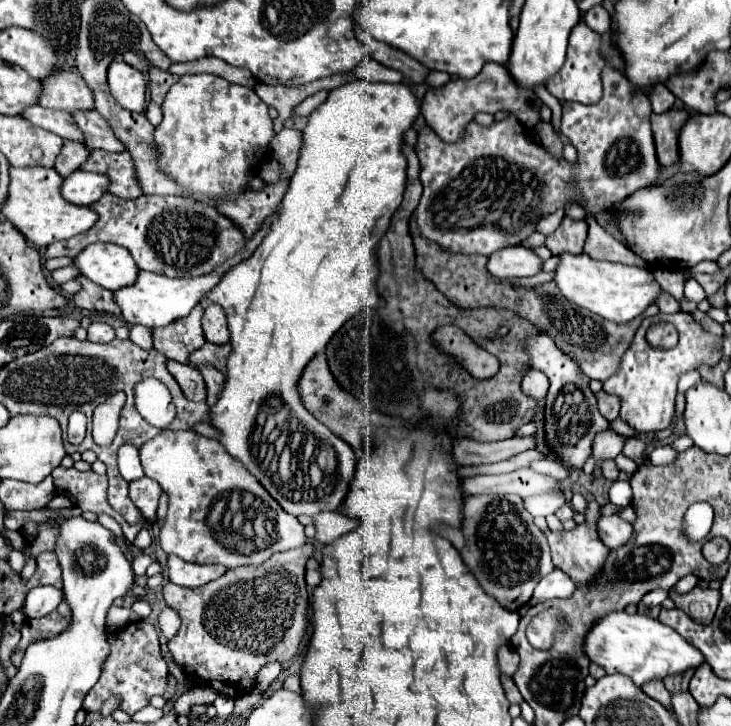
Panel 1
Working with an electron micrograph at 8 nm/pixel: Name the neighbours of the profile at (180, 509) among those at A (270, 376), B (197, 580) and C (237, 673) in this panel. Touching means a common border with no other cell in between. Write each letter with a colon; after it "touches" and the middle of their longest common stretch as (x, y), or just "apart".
A: touches (257, 478)
B: touches (196, 563)
C: touches (269, 557)

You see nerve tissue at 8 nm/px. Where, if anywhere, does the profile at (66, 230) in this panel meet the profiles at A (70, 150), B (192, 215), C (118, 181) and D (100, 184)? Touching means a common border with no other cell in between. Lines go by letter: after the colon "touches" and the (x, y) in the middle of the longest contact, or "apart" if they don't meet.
A: touches (57, 171)
B: touches (79, 233)
C: apart
D: touches (66, 199)

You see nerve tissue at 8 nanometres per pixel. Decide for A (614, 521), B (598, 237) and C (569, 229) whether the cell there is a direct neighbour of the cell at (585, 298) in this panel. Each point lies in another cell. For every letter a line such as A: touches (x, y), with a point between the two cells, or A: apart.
A: apart
B: touches (615, 261)
C: touches (570, 251)

